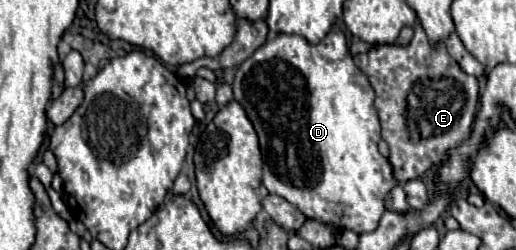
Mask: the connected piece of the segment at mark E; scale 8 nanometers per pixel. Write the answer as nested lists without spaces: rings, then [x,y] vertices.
[[[420,24],[414,26],[414,38],[406,46],[372,46],[368,52],[354,56],[354,64],[368,76],[374,88],[374,108],[382,126],[382,138],[390,146],[388,160],[392,164],[392,172],[398,184],[420,178],[428,168],[440,164],[446,158],[446,150],[460,146],[470,134],[478,106],[478,80],[462,72],[458,62],[448,54],[444,42],[432,46]]]

